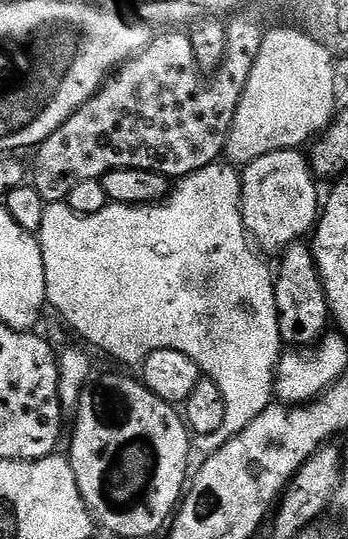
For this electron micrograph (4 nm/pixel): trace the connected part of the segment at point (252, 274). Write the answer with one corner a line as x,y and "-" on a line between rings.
215,170
194,172
183,176
173,185
165,200
152,204
110,204
91,216
79,216
69,208
66,202
47,204
44,210
44,222
40,233
42,257
44,258
44,278
46,279
46,298
49,307
55,308
66,319
66,324
74,328
78,336
87,340
91,349
99,348
107,352
114,360
122,364
141,365
156,350
180,350
188,354
192,362
201,370
205,379
211,380
219,387
220,394
228,402
234,400
262,400
270,402
275,399
274,374
283,351
280,326
274,314
274,272
261,260
259,249
255,247
242,221
242,177
225,176

